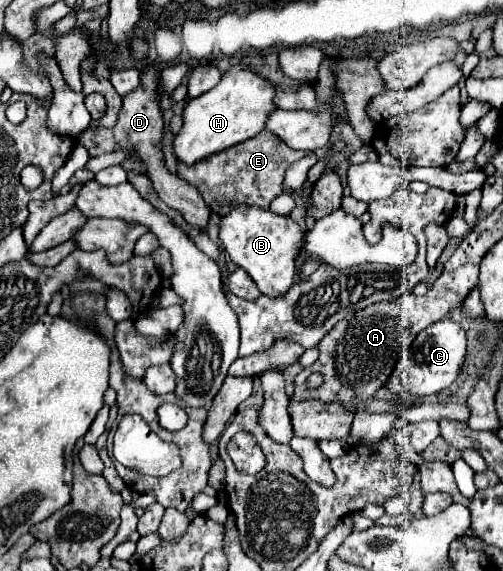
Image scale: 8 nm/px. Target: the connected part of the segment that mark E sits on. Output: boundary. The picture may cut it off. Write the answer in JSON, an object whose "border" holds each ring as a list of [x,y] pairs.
{"border":[[[261,131],[259,135],[237,143],[221,153],[215,153],[191,167],[179,163],[177,175],[189,185],[193,185],[205,199],[207,207],[211,207],[211,211],[217,215],[225,215],[231,203],[249,203],[269,209],[271,201],[283,193],[283,179],[287,167],[305,155],[309,153],[295,151],[281,143],[281,139],[277,139],[275,135],[269,135],[269,131]]]}

